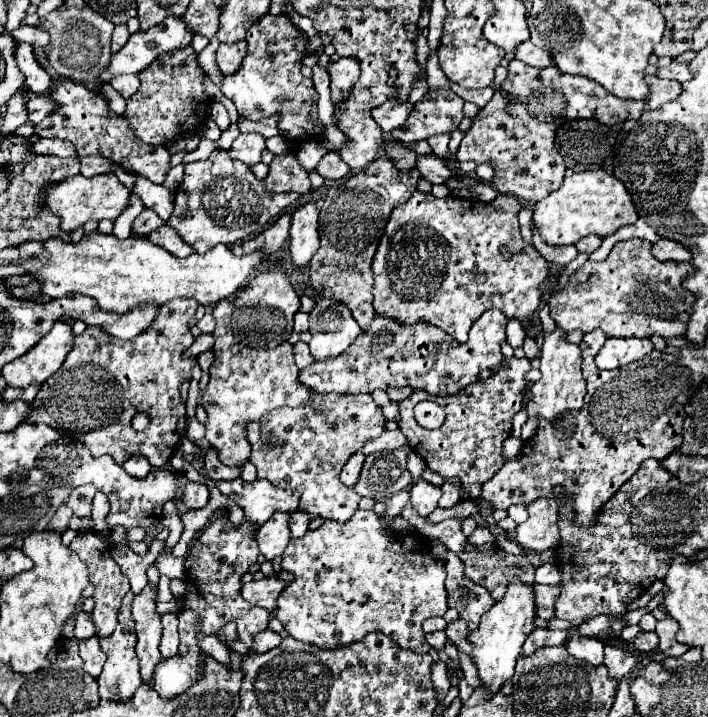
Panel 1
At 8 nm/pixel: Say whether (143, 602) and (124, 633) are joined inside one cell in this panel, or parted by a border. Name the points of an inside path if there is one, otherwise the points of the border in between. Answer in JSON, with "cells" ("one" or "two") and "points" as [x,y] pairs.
{"cells":"two","points":[[135,594],[135,597],[132,601],[131,612],[135,623],[135,630],[137,635],[136,653],[139,659],[140,673],[143,682]]}

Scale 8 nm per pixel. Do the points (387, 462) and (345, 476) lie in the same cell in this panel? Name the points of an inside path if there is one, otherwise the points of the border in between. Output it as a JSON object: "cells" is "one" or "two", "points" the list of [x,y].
{"cells":"two","points":[[353,488],[354,485],[356,485],[356,483],[358,482],[365,461],[365,456]]}

